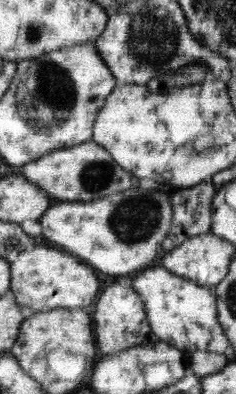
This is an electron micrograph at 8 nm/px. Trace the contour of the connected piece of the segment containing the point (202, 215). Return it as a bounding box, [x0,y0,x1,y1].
[163,181,217,251]

